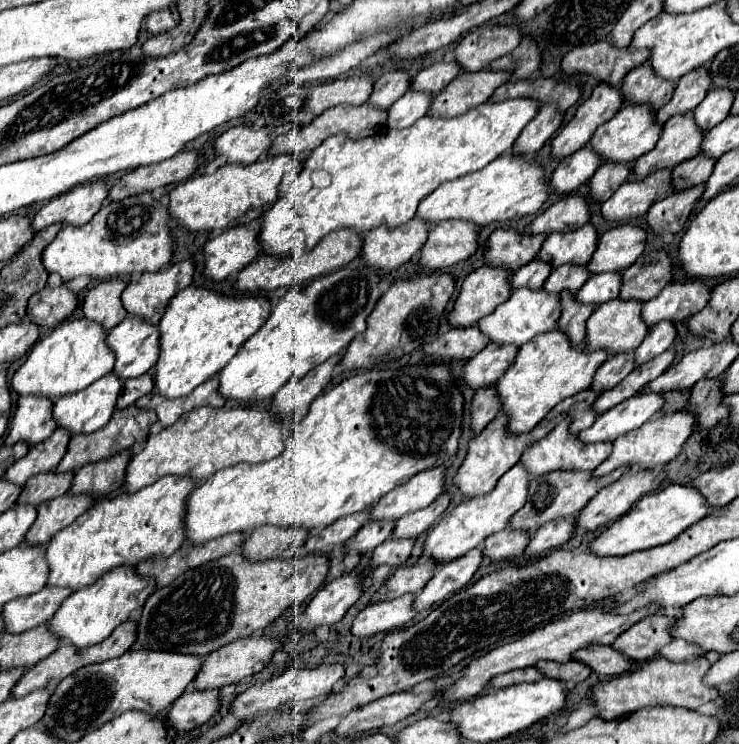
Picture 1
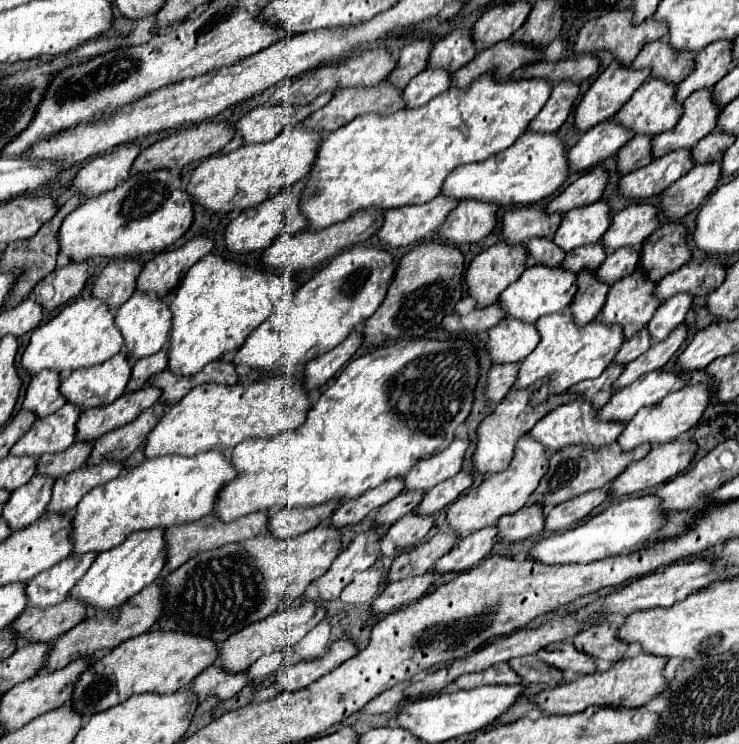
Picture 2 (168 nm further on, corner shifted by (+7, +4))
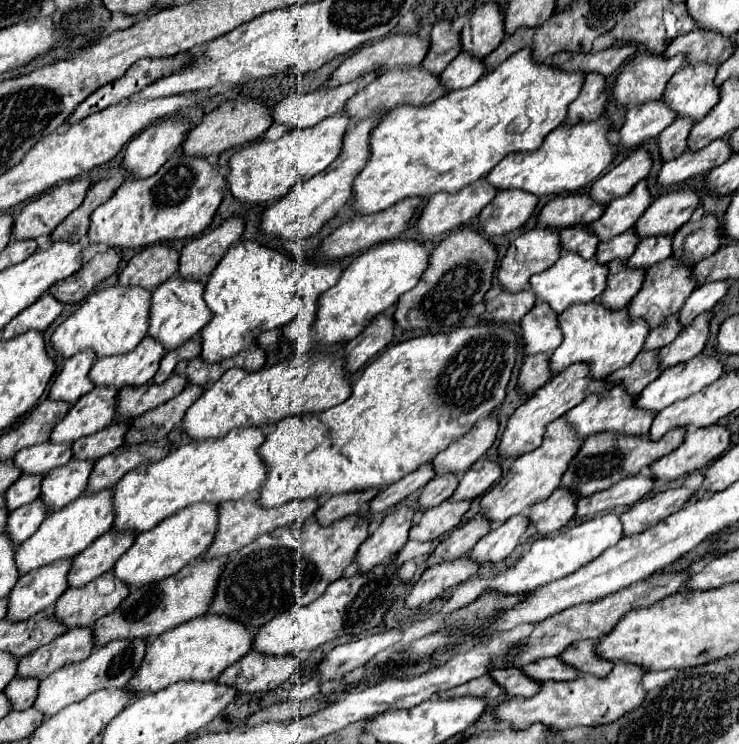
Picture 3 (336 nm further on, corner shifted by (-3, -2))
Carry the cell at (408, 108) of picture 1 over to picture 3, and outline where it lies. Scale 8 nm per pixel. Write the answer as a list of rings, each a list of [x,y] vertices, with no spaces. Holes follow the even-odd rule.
[[[462,51],[440,75],[440,81],[448,91],[452,89],[464,89],[468,85],[474,85],[482,75],[486,73],[486,65],[482,59],[472,57],[470,53]]]

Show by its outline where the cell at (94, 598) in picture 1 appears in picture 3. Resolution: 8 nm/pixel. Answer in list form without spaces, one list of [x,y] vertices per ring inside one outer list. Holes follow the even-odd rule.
[[[192,503],[190,507],[184,507],[184,511],[178,511],[176,515],[164,519],[164,523],[152,527],[152,531],[144,531],[144,535],[138,535],[134,545],[114,565],[114,573],[130,587],[156,583],[168,575],[174,575],[184,565],[200,557],[212,545],[216,531],[218,531],[218,505]]]

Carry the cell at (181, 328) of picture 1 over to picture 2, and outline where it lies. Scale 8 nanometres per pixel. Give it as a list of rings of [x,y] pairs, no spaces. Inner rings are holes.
[[[218,255],[202,257],[180,281],[172,299],[172,329],[168,349],[168,371],[178,377],[192,377],[226,351],[238,349],[246,337],[268,319],[282,293],[282,279],[226,261]]]

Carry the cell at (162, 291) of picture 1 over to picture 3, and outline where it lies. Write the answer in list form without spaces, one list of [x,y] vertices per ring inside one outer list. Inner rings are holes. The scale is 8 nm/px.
[[[234,215],[216,229],[194,237],[182,249],[178,273],[186,279],[196,281],[206,279],[216,269],[224,253],[240,239],[242,233],[244,233],[244,217]]]

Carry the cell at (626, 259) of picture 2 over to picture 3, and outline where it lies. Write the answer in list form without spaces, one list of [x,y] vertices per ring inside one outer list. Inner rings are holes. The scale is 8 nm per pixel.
[[[672,235],[664,237],[648,237],[642,239],[636,247],[634,255],[628,259],[630,267],[652,267],[652,263],[658,263],[662,259],[668,259],[672,255]]]

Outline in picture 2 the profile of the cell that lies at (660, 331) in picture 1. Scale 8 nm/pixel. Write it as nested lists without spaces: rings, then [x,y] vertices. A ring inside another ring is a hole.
[[[684,293],[682,297],[672,297],[670,301],[664,301],[656,309],[654,317],[650,319],[650,323],[646,327],[648,333],[650,333],[650,337],[652,337],[652,343],[664,341],[668,337],[668,333],[676,325],[680,325],[684,321],[684,317],[686,317],[686,313],[690,309],[690,303],[692,303],[692,299],[686,297],[686,293]]]

